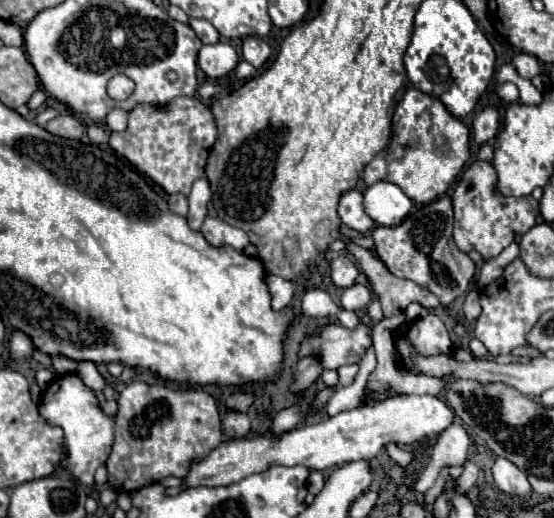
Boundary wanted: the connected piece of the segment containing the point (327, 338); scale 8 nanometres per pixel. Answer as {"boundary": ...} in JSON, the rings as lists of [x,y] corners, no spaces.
{"boundary":[[[374,297],[368,305],[368,317],[370,323],[360,323],[356,329],[346,329],[342,325],[328,325],[318,335],[306,339],[300,345],[300,357],[306,353],[320,353],[320,361],[324,369],[338,369],[342,365],[360,363],[366,349],[372,345],[370,331],[372,327],[384,317],[380,301]]]}

